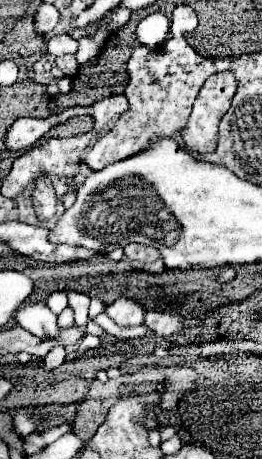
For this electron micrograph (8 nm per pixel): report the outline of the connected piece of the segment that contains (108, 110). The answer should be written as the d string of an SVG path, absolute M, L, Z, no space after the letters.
M123 94L101 98L101 100L93 102L91 106L75 106L73 108L75 116L89 114L93 118L93 130L105 130L107 122L117 120L119 114L123 114L125 110L127 110L127 98Z

